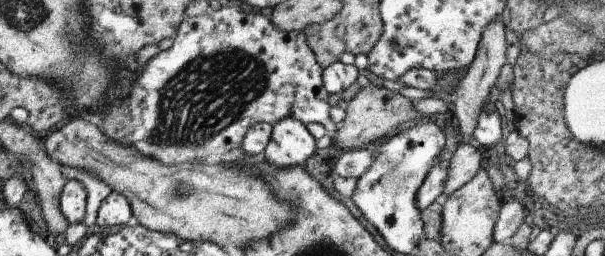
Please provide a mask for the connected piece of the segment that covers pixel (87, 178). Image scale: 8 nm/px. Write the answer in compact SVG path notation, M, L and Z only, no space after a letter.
M61 165L60 169L65 180L79 181L86 190L86 215L83 223L88 227L89 231L93 230L96 228L98 208L105 198L113 192L112 188L88 170L67 165Z

